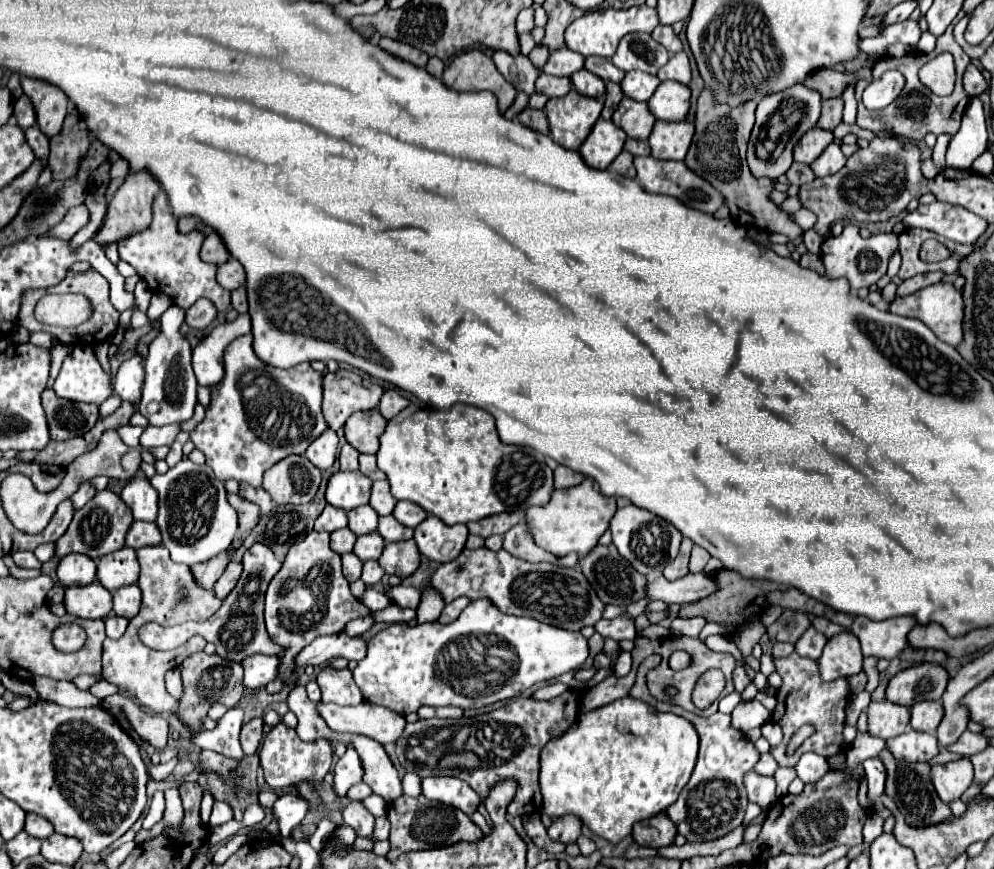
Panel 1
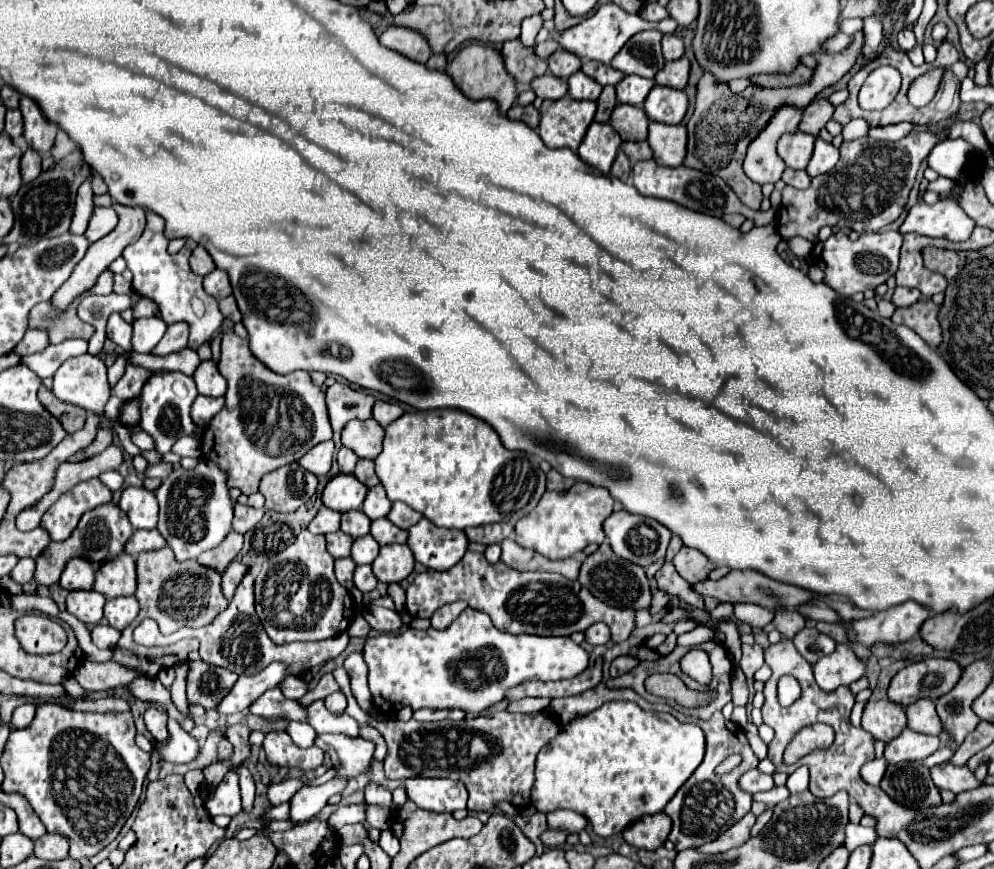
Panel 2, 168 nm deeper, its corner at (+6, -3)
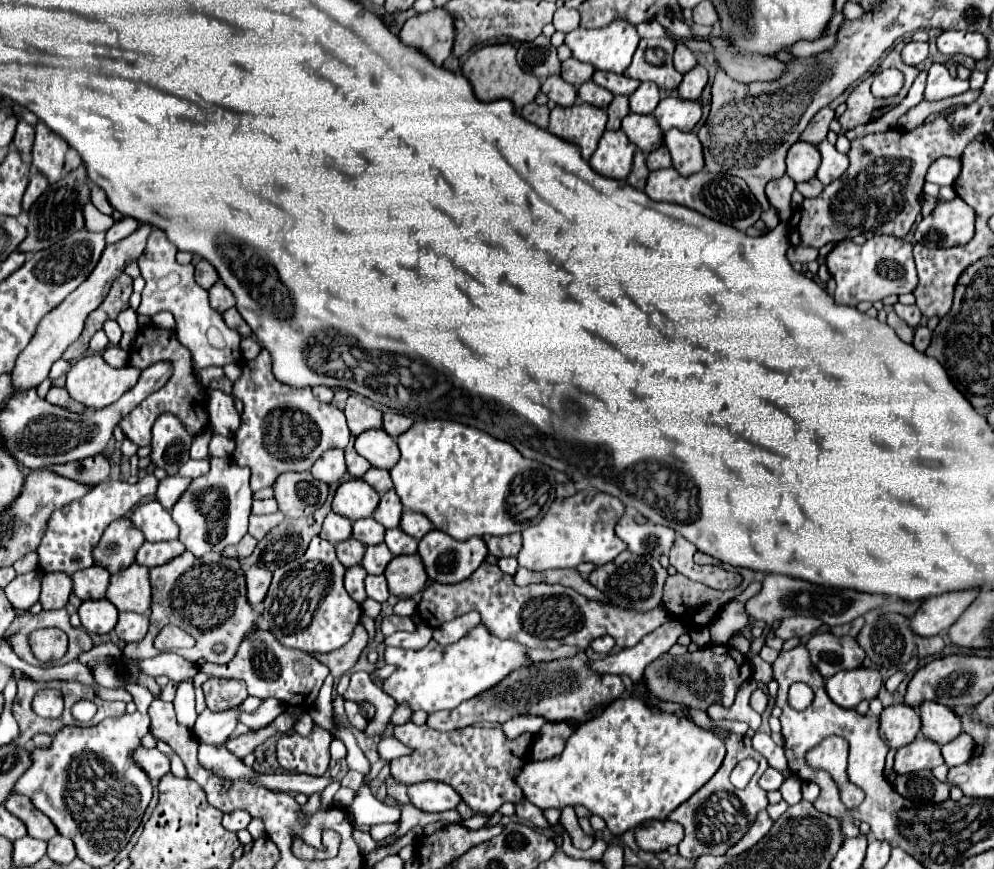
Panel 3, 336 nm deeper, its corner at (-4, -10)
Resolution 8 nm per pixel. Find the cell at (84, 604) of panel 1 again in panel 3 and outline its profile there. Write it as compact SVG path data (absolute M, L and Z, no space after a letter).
M107 599L83 601L83 605L79 607L81 625L89 633L97 633L97 635L105 635L117 625L117 613L119 613L117 607Z

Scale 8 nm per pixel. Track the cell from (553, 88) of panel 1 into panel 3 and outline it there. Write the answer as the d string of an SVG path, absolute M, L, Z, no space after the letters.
M551 75L543 81L541 85L541 91L549 97L549 101L553 101L555 105L561 105L561 107L569 107L577 101L577 89L563 81L559 75Z

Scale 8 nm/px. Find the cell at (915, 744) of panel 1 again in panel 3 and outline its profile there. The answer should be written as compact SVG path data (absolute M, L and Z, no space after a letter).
M919 735L911 745L897 749L895 773L907 775L921 769L935 769L941 763L943 763L941 747L935 741L929 741Z

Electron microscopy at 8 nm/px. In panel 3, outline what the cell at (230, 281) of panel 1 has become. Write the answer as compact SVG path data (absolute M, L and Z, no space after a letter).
M217 281L217 283L209 289L209 301L211 301L211 307L217 309L217 311L221 311L221 313L235 305L235 297L233 297L233 293L225 287L223 281Z

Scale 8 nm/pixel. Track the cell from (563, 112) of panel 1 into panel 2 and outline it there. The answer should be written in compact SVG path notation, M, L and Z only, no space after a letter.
M563 96L559 100L543 100L541 106L541 122L537 126L537 132L547 148L571 148L573 152L579 148L589 124L593 122L597 104L591 100L573 100L569 96Z

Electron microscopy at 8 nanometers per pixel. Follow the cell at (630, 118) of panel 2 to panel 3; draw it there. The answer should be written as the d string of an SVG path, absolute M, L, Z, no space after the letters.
M629 113L623 119L621 129L635 143L635 147L645 155L651 153L653 149L659 149L659 145L663 143L663 131L657 125L657 119L653 115Z

